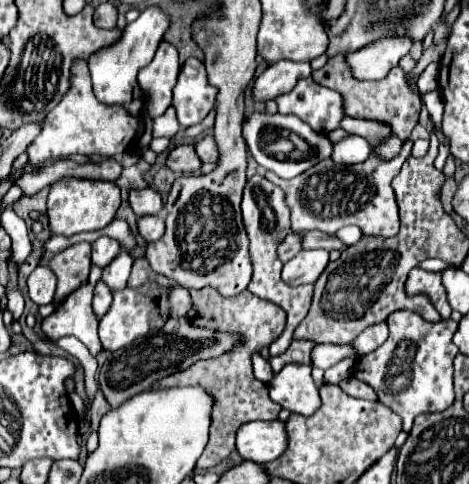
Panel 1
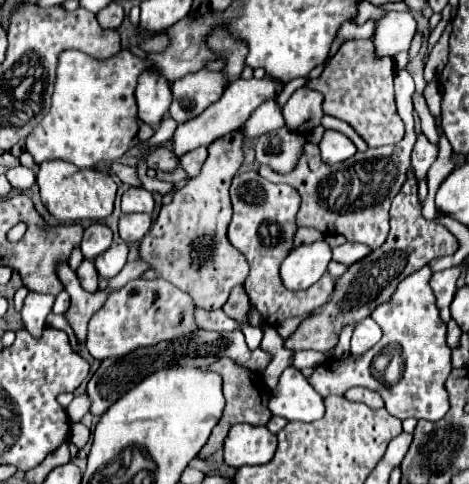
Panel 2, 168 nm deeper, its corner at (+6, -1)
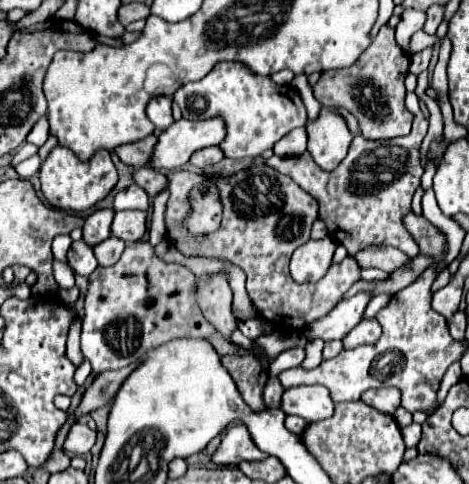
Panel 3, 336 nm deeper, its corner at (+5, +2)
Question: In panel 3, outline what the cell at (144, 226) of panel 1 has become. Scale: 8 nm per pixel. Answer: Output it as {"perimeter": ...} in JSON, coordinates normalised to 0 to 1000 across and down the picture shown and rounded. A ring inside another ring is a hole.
{"perimeter":[[[247,436],[239,457],[239,486],[286,502],[299,498],[311,477],[311,436]]]}

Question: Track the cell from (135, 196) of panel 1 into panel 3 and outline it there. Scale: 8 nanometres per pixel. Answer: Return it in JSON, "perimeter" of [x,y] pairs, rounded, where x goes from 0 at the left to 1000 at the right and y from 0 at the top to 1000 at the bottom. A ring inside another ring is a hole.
{"perimeter":[[[277,382],[264,395],[252,395],[243,407],[243,432],[260,436],[260,432],[303,432],[311,436],[320,428],[320,407],[316,399],[294,386],[294,382]]]}

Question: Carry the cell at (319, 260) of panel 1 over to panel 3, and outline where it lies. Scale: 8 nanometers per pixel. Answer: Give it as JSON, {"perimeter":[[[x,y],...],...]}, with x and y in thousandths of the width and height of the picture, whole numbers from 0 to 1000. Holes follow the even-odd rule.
{"perimeter":[[[708,490],[640,506],[618,535],[618,564],[635,585],[674,585],[699,560],[716,498]]]}

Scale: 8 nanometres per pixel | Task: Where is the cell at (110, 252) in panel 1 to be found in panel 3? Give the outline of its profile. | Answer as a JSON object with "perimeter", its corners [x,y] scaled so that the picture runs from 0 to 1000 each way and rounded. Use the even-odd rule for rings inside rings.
{"perimeter":[[[209,432],[200,436],[192,448],[183,448],[175,481],[179,481],[179,498],[188,506],[209,506],[213,498],[235,490],[235,465],[239,465],[239,448],[243,448],[243,432]]]}

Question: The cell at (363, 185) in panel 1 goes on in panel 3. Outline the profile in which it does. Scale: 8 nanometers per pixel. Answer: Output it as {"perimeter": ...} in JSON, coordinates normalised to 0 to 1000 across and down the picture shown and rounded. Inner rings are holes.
{"perimeter":[[[883,192],[866,196],[866,221],[887,233],[887,246],[883,246],[883,258],[878,258],[878,271],[870,283],[849,283],[849,287],[827,287],[827,291],[785,291],[772,279],[759,279],[751,300],[746,300],[738,329],[704,357],[687,353],[657,316],[648,316],[640,324],[606,324],[606,329],[597,329],[593,320],[580,320],[567,333],[567,341],[623,366],[652,399],[661,399],[682,419],[682,444],[678,448],[695,461],[704,490],[712,490],[725,506],[733,506],[742,514],[742,527],[759,527],[763,519],[785,514],[793,506],[844,510],[844,514],[861,519],[870,531],[896,527],[896,510],[887,506],[878,486],[866,477],[857,452],[866,440],[878,436],[874,419],[878,419],[878,407],[896,382],[896,366],[904,353],[900,337],[896,337],[896,300],[900,300],[904,279],[913,271],[913,250],[908,250],[904,233],[896,229],[896,209]]]}

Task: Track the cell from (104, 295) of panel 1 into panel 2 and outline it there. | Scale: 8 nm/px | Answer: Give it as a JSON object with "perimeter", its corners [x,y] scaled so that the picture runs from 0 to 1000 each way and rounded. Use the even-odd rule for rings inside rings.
{"perimeter":[[[177,537],[177,545],[164,558],[164,570],[173,579],[173,591],[186,603],[207,603],[207,595],[211,595],[211,566],[207,566],[203,545],[194,537]]]}

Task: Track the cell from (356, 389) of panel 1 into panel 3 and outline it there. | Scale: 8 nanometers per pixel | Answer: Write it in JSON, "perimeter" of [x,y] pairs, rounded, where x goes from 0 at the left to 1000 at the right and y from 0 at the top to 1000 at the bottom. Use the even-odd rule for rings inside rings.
{"perimeter":[[[844,800],[789,804],[772,816],[772,829],[823,857],[840,857],[840,849],[853,841],[853,808]]]}

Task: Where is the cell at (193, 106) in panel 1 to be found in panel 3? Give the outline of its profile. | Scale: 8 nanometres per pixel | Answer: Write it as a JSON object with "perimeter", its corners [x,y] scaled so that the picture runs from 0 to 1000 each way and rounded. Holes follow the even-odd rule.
{"perimeter":[[[473,126],[435,163],[397,171],[371,192],[371,209],[384,217],[392,246],[478,246],[482,283],[469,308],[490,329],[550,324],[623,267],[648,262],[657,250],[652,221],[618,176],[588,176],[576,159],[550,155],[503,126]]]}

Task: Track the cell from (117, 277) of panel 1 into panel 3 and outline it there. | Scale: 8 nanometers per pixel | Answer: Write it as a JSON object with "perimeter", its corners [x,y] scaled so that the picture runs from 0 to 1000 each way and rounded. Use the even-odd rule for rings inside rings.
{"perimeter":[[[235,486],[226,498],[200,506],[200,527],[217,552],[235,552],[256,535],[264,514],[269,514],[269,502],[260,494]]]}

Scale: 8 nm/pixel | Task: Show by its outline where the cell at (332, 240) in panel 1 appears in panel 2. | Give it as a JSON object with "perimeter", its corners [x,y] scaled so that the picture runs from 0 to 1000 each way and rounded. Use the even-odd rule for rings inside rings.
{"perimeter":[[[736,500],[736,504],[727,504],[727,508],[706,512],[706,521],[710,521],[710,537],[731,541],[736,550],[744,550],[744,545],[778,533],[778,529],[791,521],[791,512],[787,512],[787,508],[774,508],[774,504]]]}

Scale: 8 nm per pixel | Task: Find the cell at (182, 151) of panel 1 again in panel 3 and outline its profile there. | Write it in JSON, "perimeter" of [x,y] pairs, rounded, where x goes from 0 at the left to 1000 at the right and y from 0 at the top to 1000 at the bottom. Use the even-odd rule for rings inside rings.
{"perimeter":[[[324,275],[316,279],[311,287],[299,287],[294,295],[273,295],[273,300],[260,300],[260,304],[247,304],[243,316],[252,320],[252,329],[269,341],[281,341],[281,345],[316,345],[316,333],[320,333],[320,316],[333,300],[337,283]]]}

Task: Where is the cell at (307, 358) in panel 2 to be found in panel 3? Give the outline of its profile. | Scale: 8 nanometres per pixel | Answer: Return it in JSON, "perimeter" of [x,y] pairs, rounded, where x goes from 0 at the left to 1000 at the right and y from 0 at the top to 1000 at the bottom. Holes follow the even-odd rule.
{"perimeter":[[[614,721],[614,725],[606,725],[601,733],[593,733],[593,738],[576,750],[571,771],[576,771],[576,775],[593,775],[593,771],[606,767],[606,762],[635,758],[635,754],[648,746],[648,738],[652,738],[648,721]]]}

